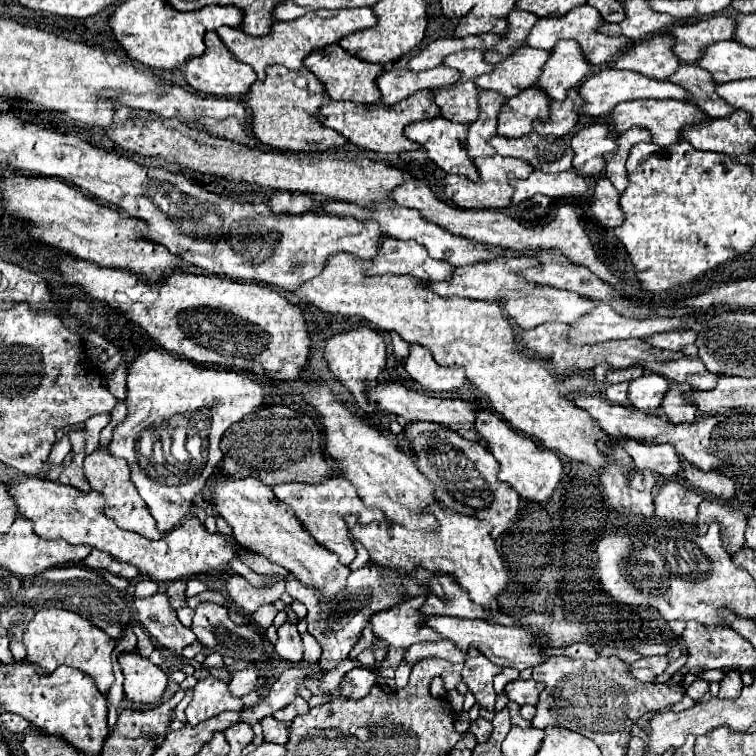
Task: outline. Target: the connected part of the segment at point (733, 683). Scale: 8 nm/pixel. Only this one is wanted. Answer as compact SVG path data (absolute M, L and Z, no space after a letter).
M727 670L723 680L721 680L719 698L737 698L741 694L741 688L743 688L741 672L739 670Z

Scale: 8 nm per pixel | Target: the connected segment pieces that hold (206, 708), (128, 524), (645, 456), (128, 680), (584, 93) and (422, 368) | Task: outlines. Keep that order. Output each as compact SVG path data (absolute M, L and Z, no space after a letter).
M207 676L193 688L193 700L187 706L185 714L187 724L197 726L207 718L213 718L225 710L241 710L241 708L243 708L241 698L235 698L225 682Z
M109 444L107 446L97 446L83 464L83 474L89 480L91 488L101 492L105 496L105 514L111 516L119 528L123 530L133 530L137 534L143 534L151 540L159 540L163 534L157 530L155 526L155 518L151 518L145 502L139 498L139 494L135 492L135 484L131 482L131 470L127 466L127 462L123 462L123 458L115 458L109 454Z
M619 438L619 442L631 454L637 468L641 468L641 470L647 468L655 474L661 474L663 478L681 476L683 466L681 466L681 458L675 452L675 448L671 448L667 444L647 446L637 440L629 440L629 438Z
M121 652L117 660L125 676L123 688L127 700L131 700L131 706L155 706L167 686L167 674L139 652Z
M605 68L591 78L587 78L581 88L579 88L581 98L585 104L581 106L581 114L591 114L591 116L607 116L611 110L625 100L637 100L637 98L653 98L653 100L663 100L663 98L673 98L673 100L689 100L689 90L683 90L681 86L675 86L669 80L657 80L657 78L647 78L643 74L635 74L631 70L615 70L615 68Z
M417 344L409 346L409 356L405 358L405 370L413 380L417 380L425 390L431 392L447 392L453 388L461 388L465 382L463 368L453 370L439 366L427 348Z

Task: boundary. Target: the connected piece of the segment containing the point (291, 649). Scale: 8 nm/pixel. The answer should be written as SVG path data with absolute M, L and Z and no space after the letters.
M287 620L283 626L277 628L277 634L279 634L279 640L275 644L275 650L277 654L283 658L283 660L301 660L303 658L303 644L301 644L301 636L297 632L297 624Z

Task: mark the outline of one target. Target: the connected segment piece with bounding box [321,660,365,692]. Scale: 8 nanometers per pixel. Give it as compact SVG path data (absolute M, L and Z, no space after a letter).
M347 660L347 664L337 666L335 670L327 672L321 685L322 688L328 692L333 690L333 688L336 688L343 679L345 672L349 672L351 668L357 668L357 666L365 666L365 664L361 664L359 660Z

